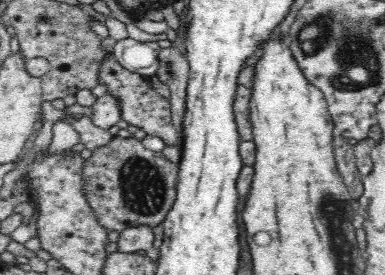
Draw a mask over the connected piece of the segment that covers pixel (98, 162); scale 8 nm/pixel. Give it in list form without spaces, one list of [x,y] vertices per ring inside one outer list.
[[[125,133],[114,144],[100,146],[83,162],[83,191],[98,223],[109,232],[134,226],[162,224],[176,200],[178,163],[164,162],[162,154],[144,149],[141,142]]]

